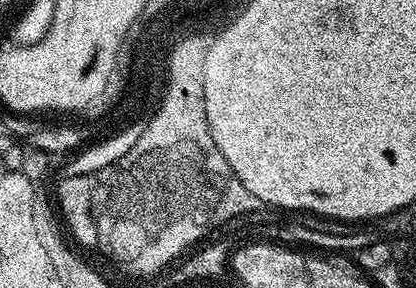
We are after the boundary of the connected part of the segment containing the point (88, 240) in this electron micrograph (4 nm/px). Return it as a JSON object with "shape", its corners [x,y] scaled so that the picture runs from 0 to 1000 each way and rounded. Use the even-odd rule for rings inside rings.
{"shape":[[[462,132],[421,174],[413,212],[411,313],[377,410],[356,410],[349,458],[332,476],[320,514],[300,528],[276,566],[209,608],[144,615],[139,740],[149,767],[171,781],[171,813],[212,872],[248,858],[260,882],[300,910],[317,934],[370,938],[389,924],[401,896],[428,878],[450,840],[471,826],[486,844],[495,813],[514,816],[526,788],[548,781],[553,757],[603,743],[627,715],[623,688],[579,639],[579,625],[550,583],[550,556],[531,542],[531,514],[507,469],[502,417],[488,396],[486,247],[495,198],[498,146],[488,132]]]}

